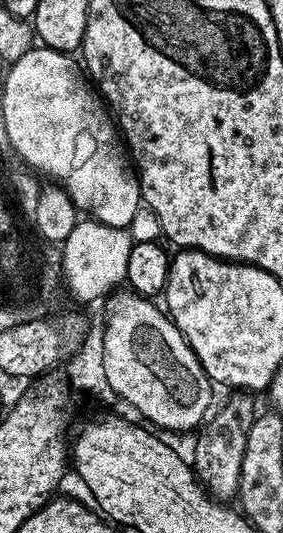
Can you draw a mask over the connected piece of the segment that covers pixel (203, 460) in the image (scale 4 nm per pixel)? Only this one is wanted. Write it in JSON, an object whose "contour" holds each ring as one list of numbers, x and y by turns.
{"contour":[[236,392,226,405,213,413,203,427,204,432,197,438,194,446,192,467,207,492,217,500,233,501,238,494,240,470,246,453,248,431,256,415,255,400,249,393]]}

